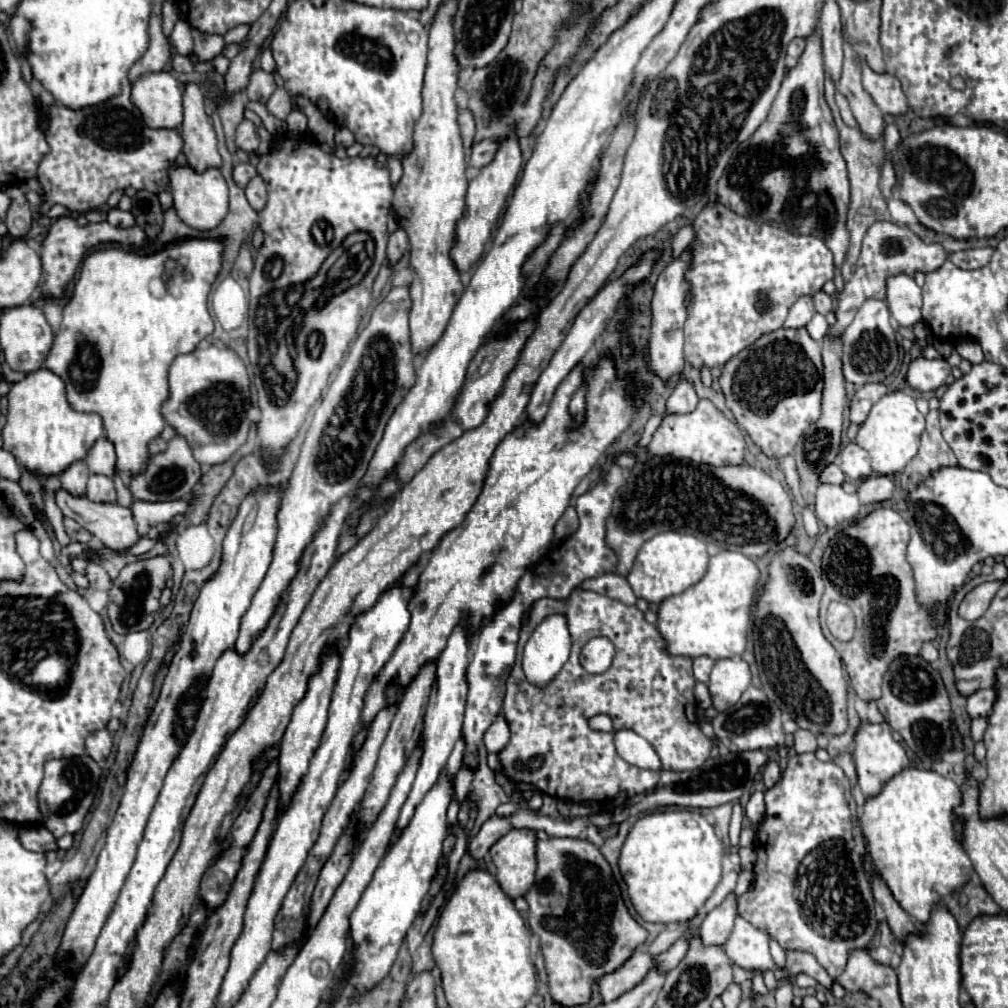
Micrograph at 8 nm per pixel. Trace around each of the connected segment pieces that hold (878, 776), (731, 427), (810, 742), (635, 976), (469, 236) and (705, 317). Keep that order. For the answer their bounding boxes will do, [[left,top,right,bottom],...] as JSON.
[[853,722,909,798],[647,412,745,466],[793,728,817,754],[597,950,655,1002],[451,134,523,272],[685,202,835,370]]

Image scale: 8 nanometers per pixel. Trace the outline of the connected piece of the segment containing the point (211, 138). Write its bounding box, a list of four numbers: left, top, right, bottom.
[177,82,221,168]

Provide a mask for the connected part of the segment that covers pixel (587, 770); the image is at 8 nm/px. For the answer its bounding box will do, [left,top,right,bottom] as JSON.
[499,588,711,802]

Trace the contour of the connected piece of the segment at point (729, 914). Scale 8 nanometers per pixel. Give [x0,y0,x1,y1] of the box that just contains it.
[699,894,737,946]

